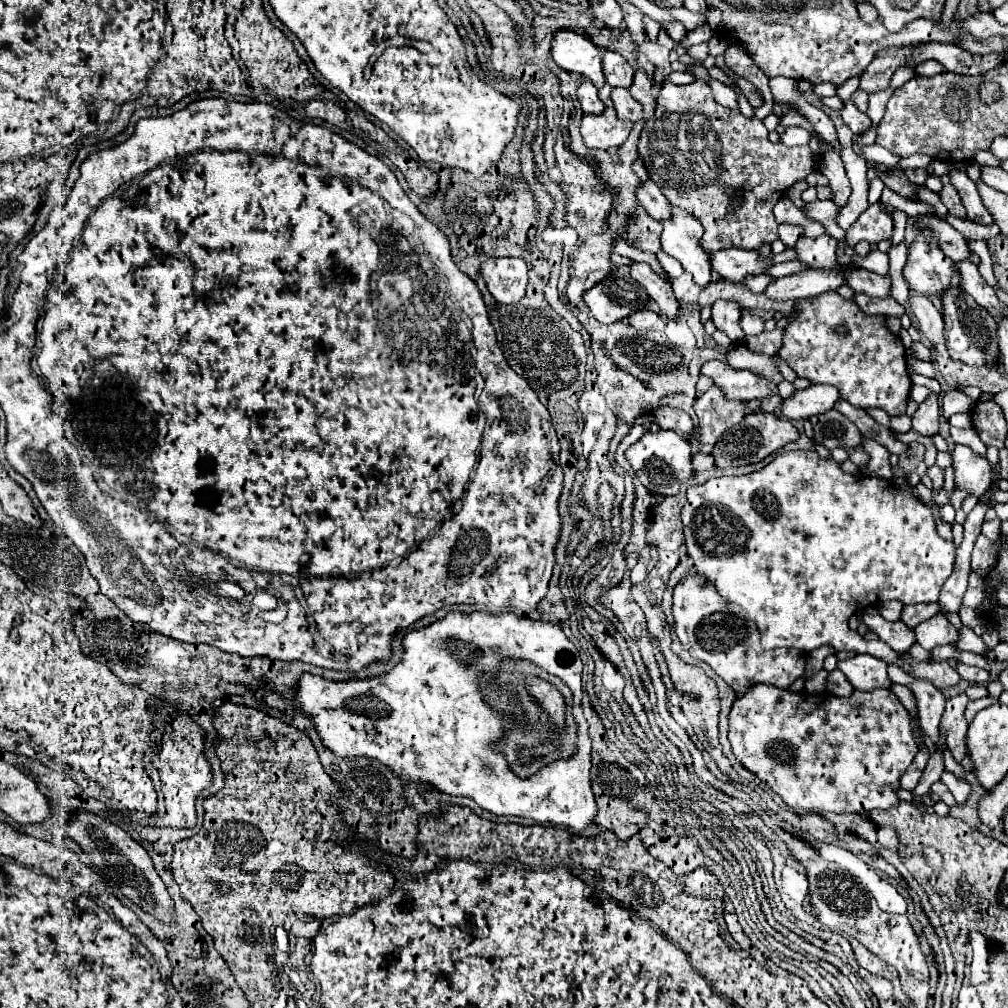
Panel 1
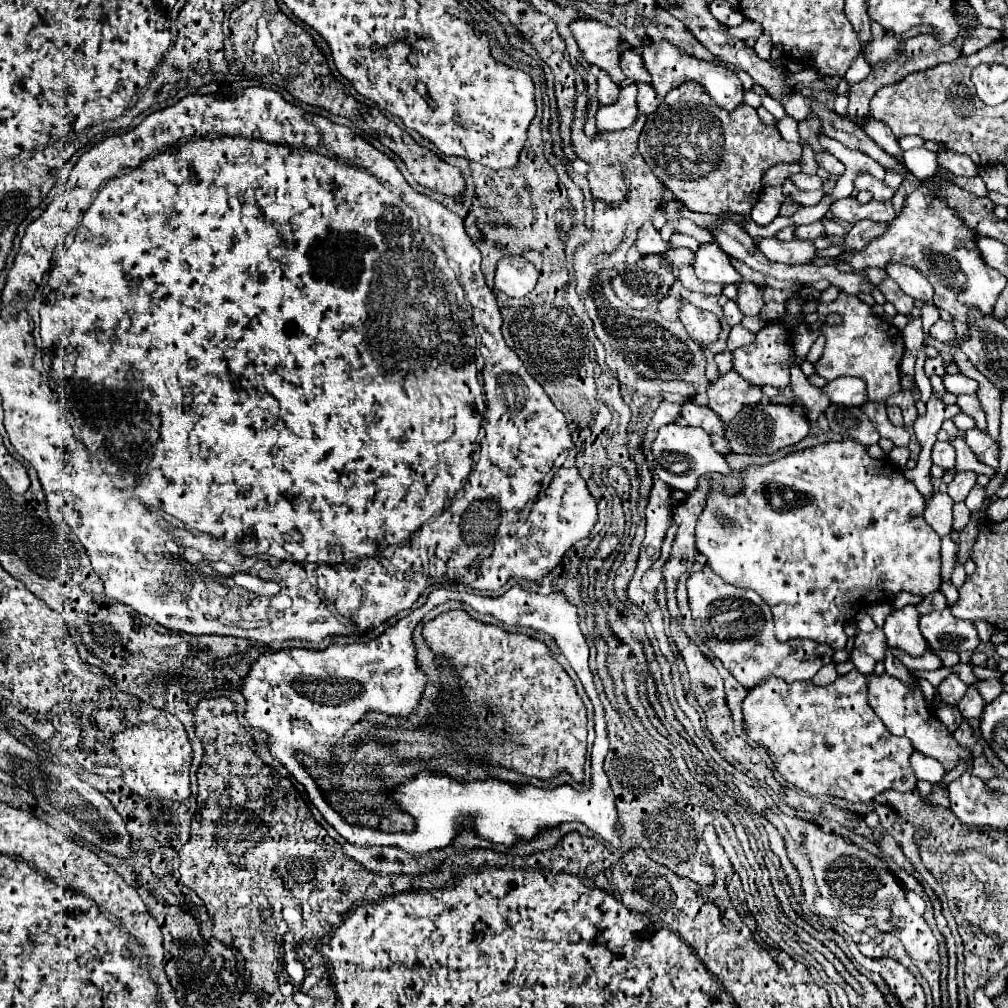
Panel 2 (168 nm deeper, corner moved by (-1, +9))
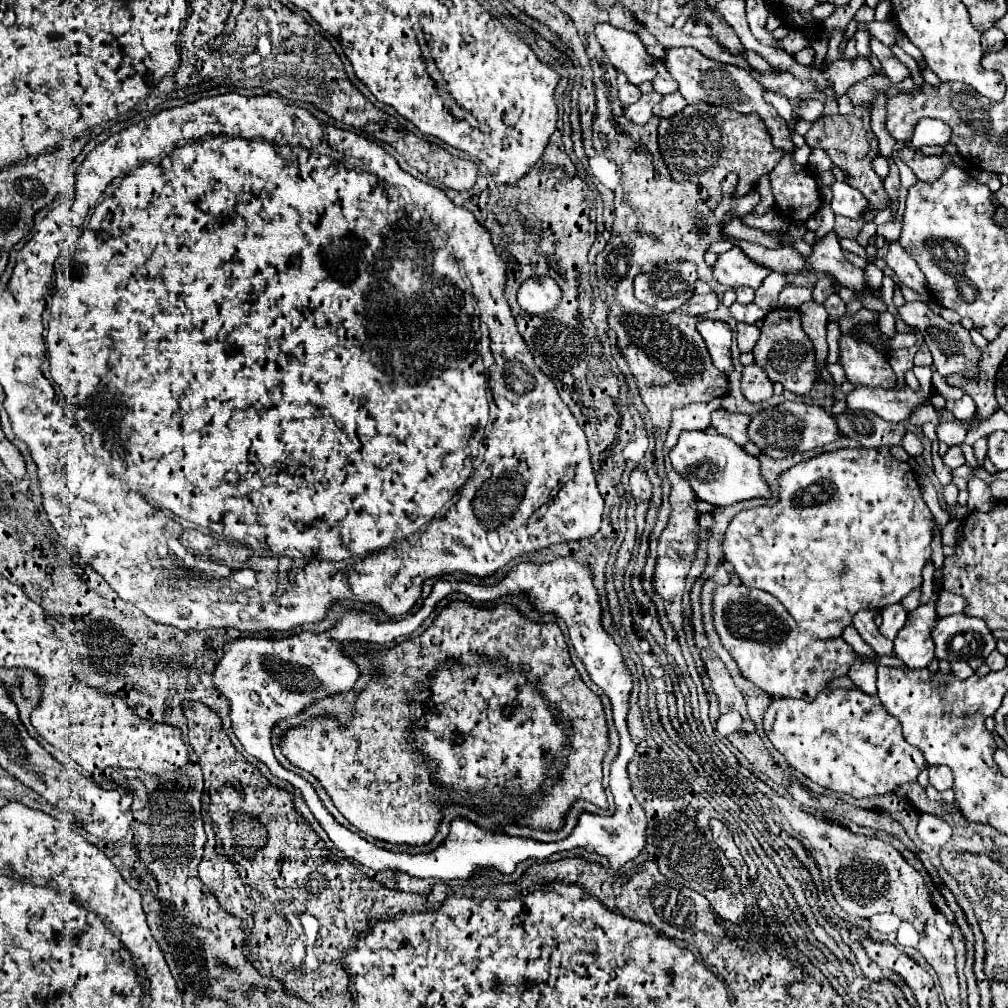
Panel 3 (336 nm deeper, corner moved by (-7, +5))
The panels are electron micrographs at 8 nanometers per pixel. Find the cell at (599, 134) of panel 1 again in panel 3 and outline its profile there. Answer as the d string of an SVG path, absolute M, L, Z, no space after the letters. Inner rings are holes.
M651 92L651 94L643 94L639 98L639 102L635 102L633 106L625 108L625 116L635 122L635 124L647 124L653 118L653 106L661 102L661 94L659 92Z

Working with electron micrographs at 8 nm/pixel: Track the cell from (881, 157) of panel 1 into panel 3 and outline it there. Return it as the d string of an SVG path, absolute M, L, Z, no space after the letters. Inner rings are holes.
M923 118L921 122L915 124L913 128L913 136L911 136L911 146L919 148L923 144L939 144L939 146L947 146L951 138L951 126L947 126L941 120L933 120L933 118Z

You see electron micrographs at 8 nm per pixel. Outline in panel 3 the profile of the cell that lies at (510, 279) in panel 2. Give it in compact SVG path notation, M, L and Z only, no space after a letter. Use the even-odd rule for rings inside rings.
M529 278L519 290L519 306L533 316L553 312L561 298L563 292L553 278Z

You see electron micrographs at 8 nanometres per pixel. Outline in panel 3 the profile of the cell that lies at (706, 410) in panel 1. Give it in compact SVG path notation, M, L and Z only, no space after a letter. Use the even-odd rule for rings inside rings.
M749 364L743 370L741 390L749 402L761 402L773 396L773 382L757 364Z

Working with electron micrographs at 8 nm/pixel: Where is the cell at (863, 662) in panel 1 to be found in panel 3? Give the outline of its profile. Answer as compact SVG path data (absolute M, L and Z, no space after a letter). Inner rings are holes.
M901 602L887 606L885 610L881 610L883 624L879 626L879 632L883 632L889 640L893 640L893 638L897 636L897 632L901 630L901 626L905 624L907 614L909 614L909 612L903 608L903 604L901 604Z

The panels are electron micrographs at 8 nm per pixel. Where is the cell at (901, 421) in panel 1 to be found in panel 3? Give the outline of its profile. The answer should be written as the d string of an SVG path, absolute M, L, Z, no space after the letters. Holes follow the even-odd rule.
M847 410L845 414L837 416L843 436L857 440L865 448L879 448L879 446L901 446L901 440L907 432L905 424L885 422L873 412L863 410Z

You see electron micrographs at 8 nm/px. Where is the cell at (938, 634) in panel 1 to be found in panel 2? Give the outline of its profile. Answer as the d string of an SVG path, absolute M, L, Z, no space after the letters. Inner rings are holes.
M949 608L923 614L919 630L931 648L949 648L953 652L963 652L975 650L981 642L973 628L973 622L955 618Z

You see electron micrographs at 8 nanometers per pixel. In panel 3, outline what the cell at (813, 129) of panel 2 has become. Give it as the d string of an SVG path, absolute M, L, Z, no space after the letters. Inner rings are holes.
M875 74L855 86L849 88L849 98L853 100L855 104L855 110L847 116L827 116L827 118L821 118L817 120L811 130L805 134L805 142L811 146L811 148L823 148L829 158L833 160L835 166L839 166L845 174L845 182L849 186L853 186L855 190L861 190L861 194L867 198L869 202L869 208L865 210L863 214L863 220L865 222L871 222L875 218L875 214L883 208L889 208L891 206L891 200L889 200L889 194L885 192L883 188L883 178L875 174L871 162L873 158L879 154L879 148L877 148L877 138L869 126L869 116L871 116L871 108L873 108L873 94L875 92L887 92L887 88L897 88L899 92L911 91L915 86L915 83L911 77L907 78L907 82L901 82L901 86L889 82L887 76L883 74ZM869 104L869 106L867 106Z

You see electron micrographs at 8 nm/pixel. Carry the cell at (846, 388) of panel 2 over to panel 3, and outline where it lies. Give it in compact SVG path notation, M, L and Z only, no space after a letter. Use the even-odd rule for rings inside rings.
M914 366L913 372L920 382L920 390L913 392L909 386L903 388L855 388L847 396L847 406L851 410L871 410L887 422L903 422L909 420L911 414L923 406L932 391L932 370Z

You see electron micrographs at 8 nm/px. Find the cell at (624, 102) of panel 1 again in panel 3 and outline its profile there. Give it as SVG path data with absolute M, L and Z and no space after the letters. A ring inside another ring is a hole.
M679 92L663 96L663 100L653 108L653 114L659 118L673 118L677 112L681 112L687 106L685 98L681 98Z

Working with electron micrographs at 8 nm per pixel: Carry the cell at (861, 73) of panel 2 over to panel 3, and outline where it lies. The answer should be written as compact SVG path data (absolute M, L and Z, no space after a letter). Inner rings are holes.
M869 28L857 30L855 42L857 42L857 52L859 52L859 56L869 56Z

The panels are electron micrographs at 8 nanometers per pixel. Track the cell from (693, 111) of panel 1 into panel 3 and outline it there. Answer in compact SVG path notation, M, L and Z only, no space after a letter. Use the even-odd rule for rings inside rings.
M689 104L677 118L661 120L659 146L667 168L675 180L693 180L707 190L709 200L721 202L721 180L729 172L739 174L739 186L735 194L747 194L757 186L757 180L773 170L781 152L771 144L769 132L757 114L733 114L723 106Z

